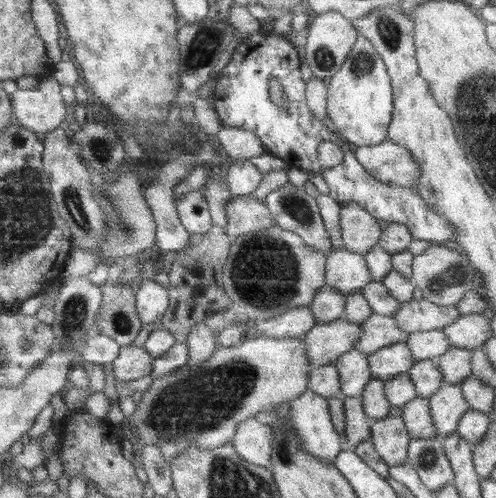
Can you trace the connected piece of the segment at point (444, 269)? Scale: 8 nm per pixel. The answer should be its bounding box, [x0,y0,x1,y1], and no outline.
[408,243,477,306]

